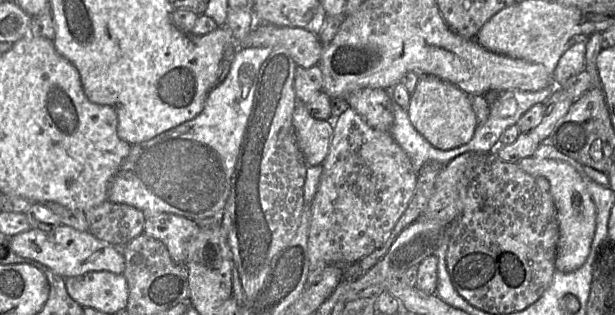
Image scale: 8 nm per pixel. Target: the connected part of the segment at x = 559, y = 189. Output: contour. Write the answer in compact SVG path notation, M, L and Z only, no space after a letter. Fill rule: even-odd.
M528 157L517 164L529 175L542 176L549 181L559 226L555 269L563 273L579 269L589 255L596 228L596 207L581 177L574 167L560 160Z

